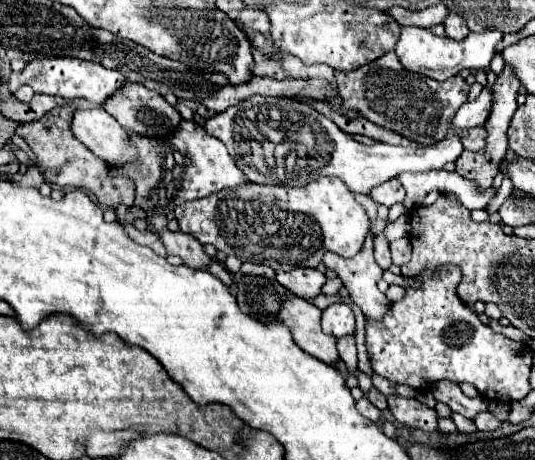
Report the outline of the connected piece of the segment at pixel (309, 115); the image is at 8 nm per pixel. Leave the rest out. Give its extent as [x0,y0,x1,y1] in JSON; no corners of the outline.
[204,90,492,194]

